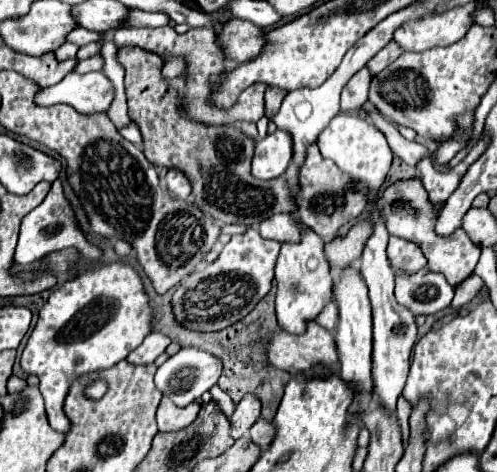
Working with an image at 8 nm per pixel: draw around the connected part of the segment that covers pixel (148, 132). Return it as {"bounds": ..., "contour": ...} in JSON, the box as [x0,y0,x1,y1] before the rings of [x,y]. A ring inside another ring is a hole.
{"bounds":[123,47,293,227],"contour":[[[123,47],[123,67],[125,67],[125,93],[129,103],[129,117],[141,129],[145,157],[157,167],[177,169],[185,173],[185,177],[191,181],[193,187],[193,203],[203,213],[209,213],[209,217],[213,217],[213,221],[217,221],[219,225],[241,223],[241,225],[257,227],[259,221],[263,221],[265,217],[275,213],[287,213],[289,209],[293,209],[293,203],[289,201],[289,187],[283,177],[271,181],[257,181],[249,173],[255,141],[245,137],[237,127],[207,127],[179,113],[179,103],[181,103],[179,93],[163,81],[161,77],[163,61],[159,55],[145,51],[141,47]]]}

